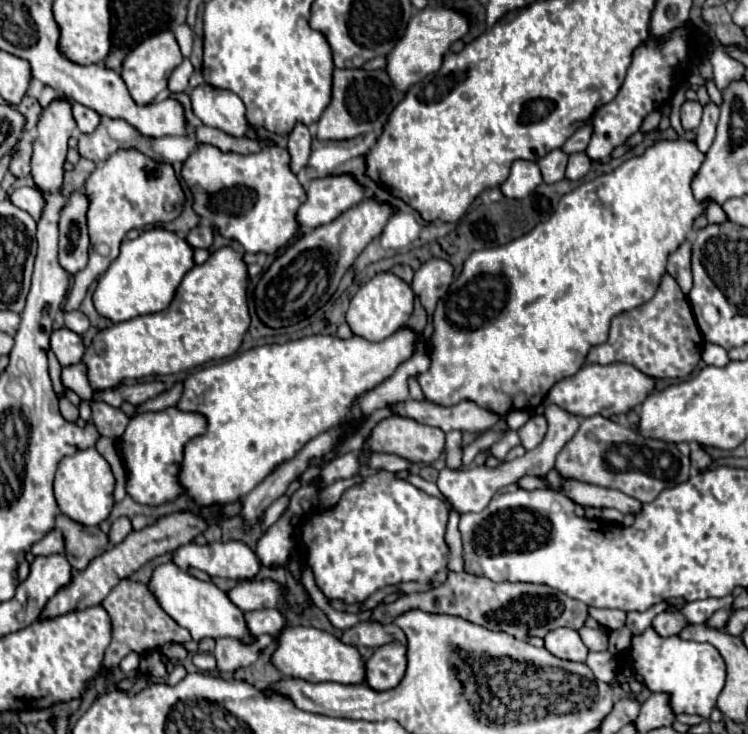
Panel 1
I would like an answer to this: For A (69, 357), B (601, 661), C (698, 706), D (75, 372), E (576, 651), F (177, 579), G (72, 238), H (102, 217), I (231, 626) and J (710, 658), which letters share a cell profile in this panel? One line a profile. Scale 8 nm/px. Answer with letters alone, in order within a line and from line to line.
A
B
C J
D
E
F I
G
H

